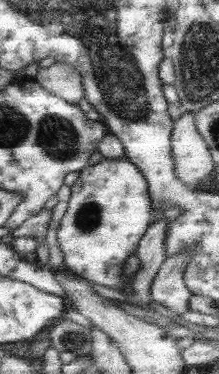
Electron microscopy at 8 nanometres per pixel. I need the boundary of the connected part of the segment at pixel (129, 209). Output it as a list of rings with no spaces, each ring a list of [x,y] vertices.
[[[126,158],[102,159],[95,165],[88,164],[80,172],[80,177],[71,186],[71,197],[57,228],[57,241],[63,252],[64,269],[80,279],[122,291],[127,286],[128,279],[123,273],[125,262],[131,254],[135,254],[138,243],[154,216],[146,179],[140,169]]]

